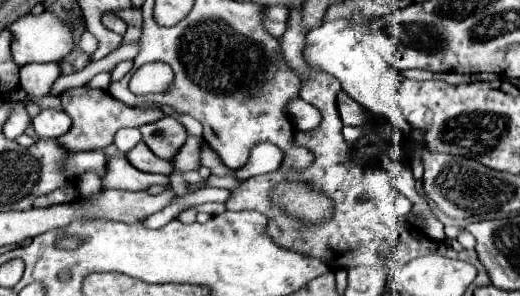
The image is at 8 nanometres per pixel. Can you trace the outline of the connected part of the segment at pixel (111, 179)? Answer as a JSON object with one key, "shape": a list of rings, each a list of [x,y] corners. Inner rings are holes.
{"shape":[[[111,156],[107,162],[107,174],[103,178],[103,188],[119,188],[119,190],[147,190],[149,186],[169,186],[169,176],[141,172],[129,164],[125,156]]]}

